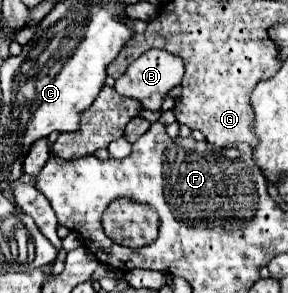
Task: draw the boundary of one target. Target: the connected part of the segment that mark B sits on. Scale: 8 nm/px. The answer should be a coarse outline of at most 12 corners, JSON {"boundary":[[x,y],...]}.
{"boundary":[[150,50],[116,80],[120,96],[158,112],[184,64]]}

